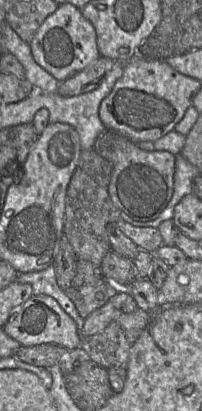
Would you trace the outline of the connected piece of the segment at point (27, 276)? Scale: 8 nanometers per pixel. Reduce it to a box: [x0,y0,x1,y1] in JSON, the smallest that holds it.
[16,263,85,333]

